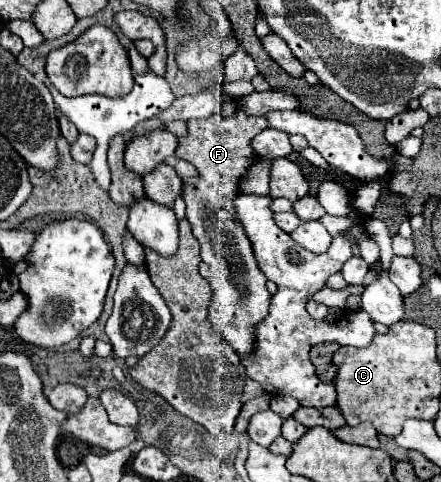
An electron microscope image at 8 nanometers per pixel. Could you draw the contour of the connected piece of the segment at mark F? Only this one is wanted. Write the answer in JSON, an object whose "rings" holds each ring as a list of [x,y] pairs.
{"rings":[[[236,111],[232,117],[220,117],[220,115],[210,115],[208,119],[192,119],[188,123],[188,135],[180,139],[178,149],[176,149],[176,157],[182,157],[186,161],[190,161],[200,177],[192,183],[184,185],[184,203],[186,203],[186,219],[192,225],[192,233],[198,239],[200,247],[202,247],[202,261],[206,261],[210,265],[212,277],[210,277],[210,285],[212,285],[212,305],[210,305],[210,319],[214,323],[214,327],[222,333],[222,337],[236,349],[236,353],[242,355],[250,355],[250,351],[254,349],[254,327],[258,327],[258,323],[268,315],[268,307],[270,307],[270,293],[266,289],[266,275],[262,275],[262,271],[258,271],[258,263],[254,259],[250,241],[240,225],[240,221],[234,215],[234,207],[232,207],[232,199],[238,191],[238,179],[248,171],[248,167],[254,163],[256,155],[250,147],[250,141],[254,135],[258,135],[260,131],[264,131],[266,125],[266,117],[248,117],[242,111]]]}

